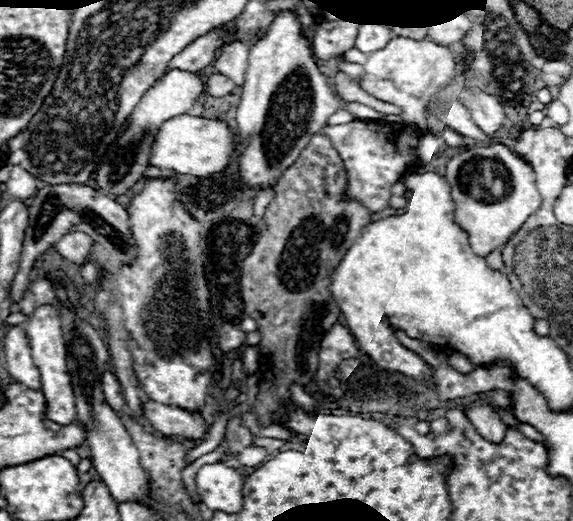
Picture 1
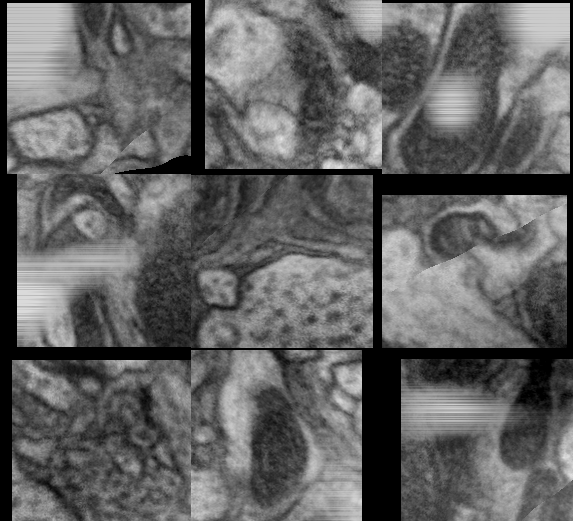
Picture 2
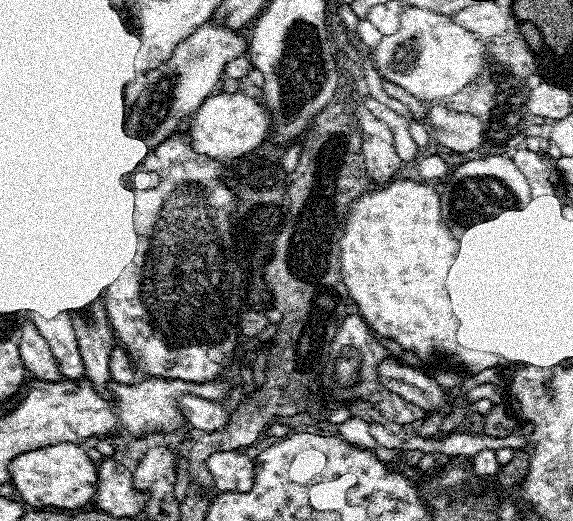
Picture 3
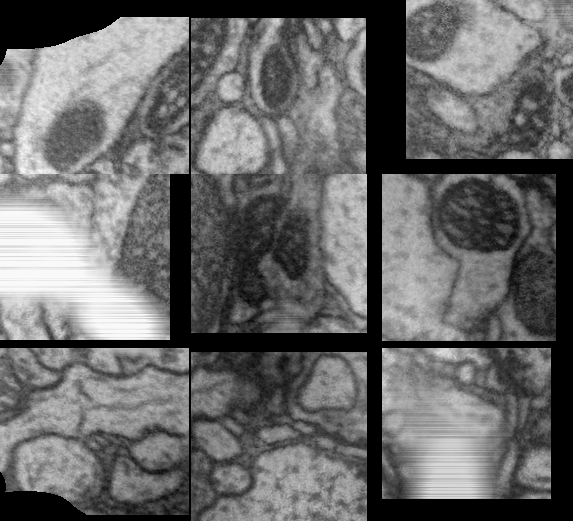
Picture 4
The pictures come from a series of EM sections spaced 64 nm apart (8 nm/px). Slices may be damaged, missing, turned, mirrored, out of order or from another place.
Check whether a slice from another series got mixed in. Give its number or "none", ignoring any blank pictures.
none

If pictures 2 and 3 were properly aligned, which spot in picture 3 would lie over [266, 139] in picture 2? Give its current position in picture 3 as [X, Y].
[456, 135]

